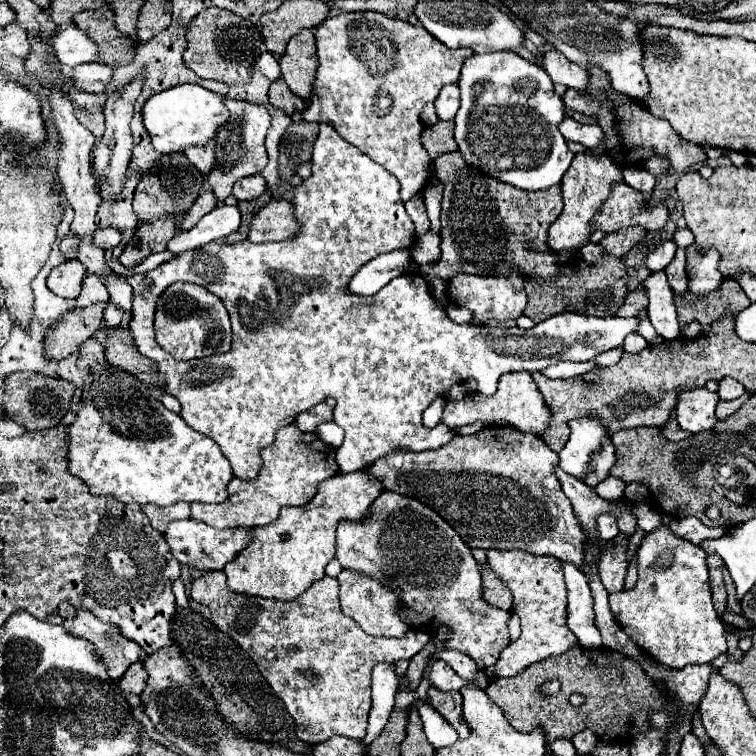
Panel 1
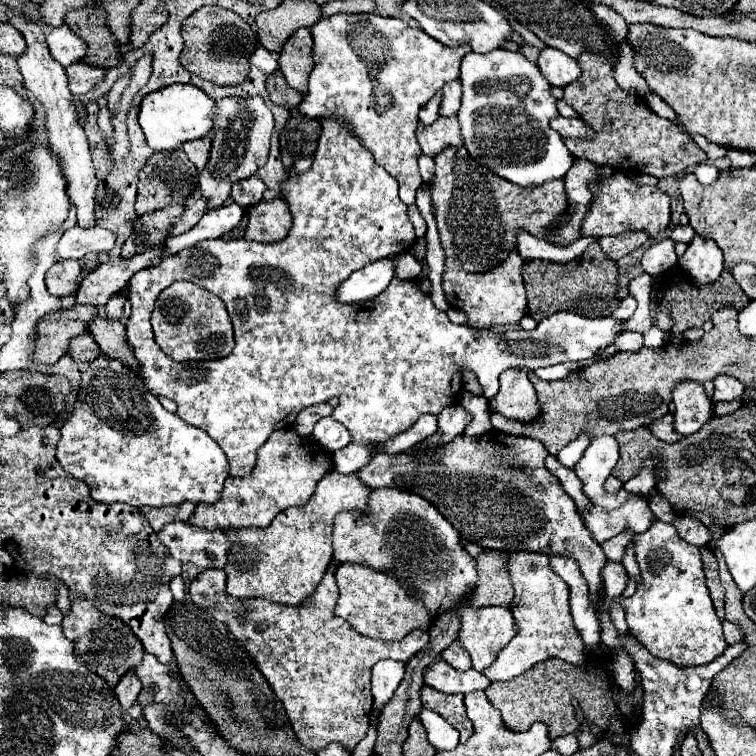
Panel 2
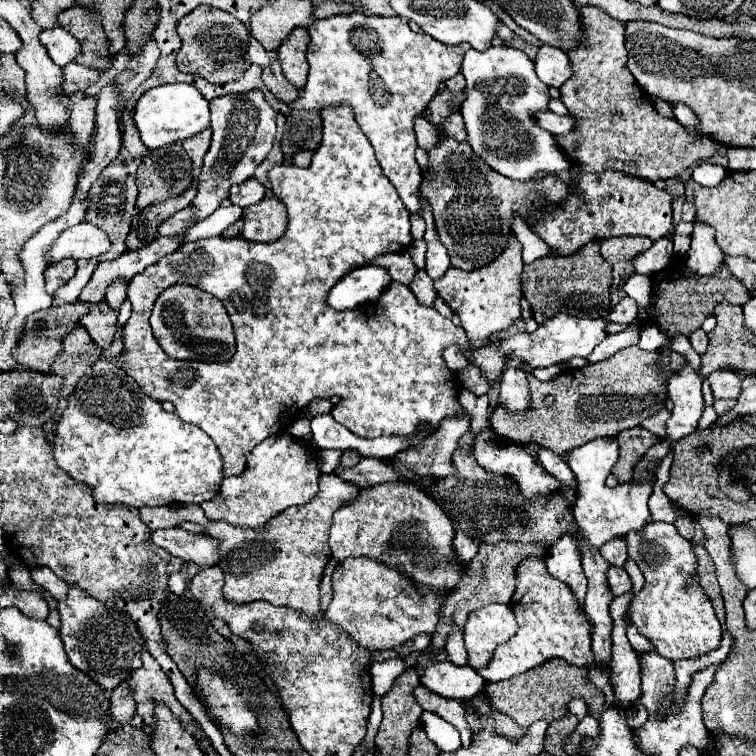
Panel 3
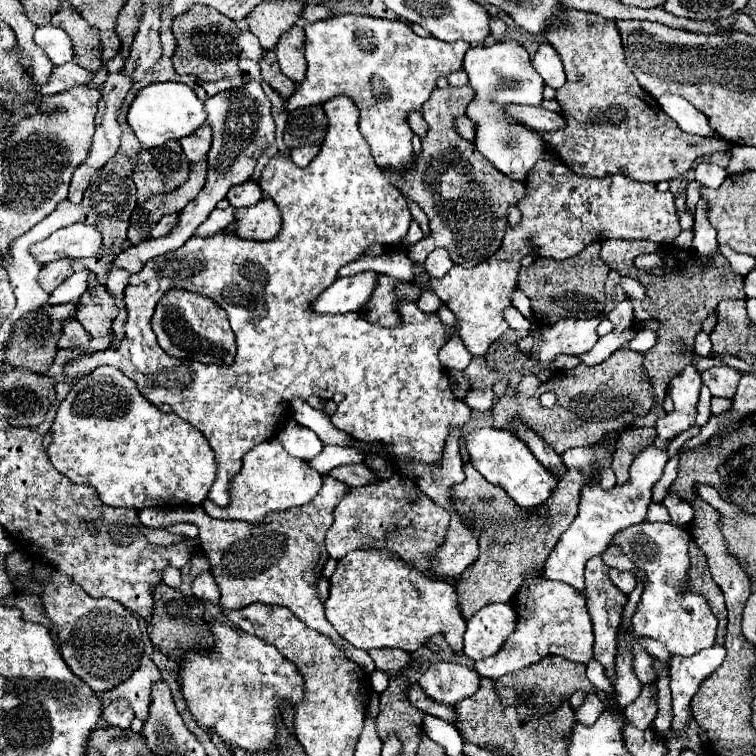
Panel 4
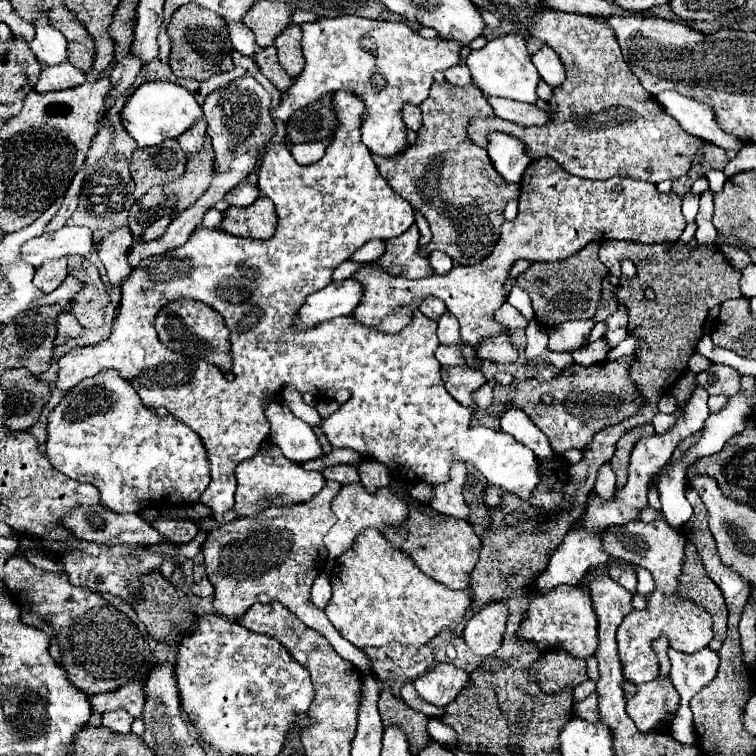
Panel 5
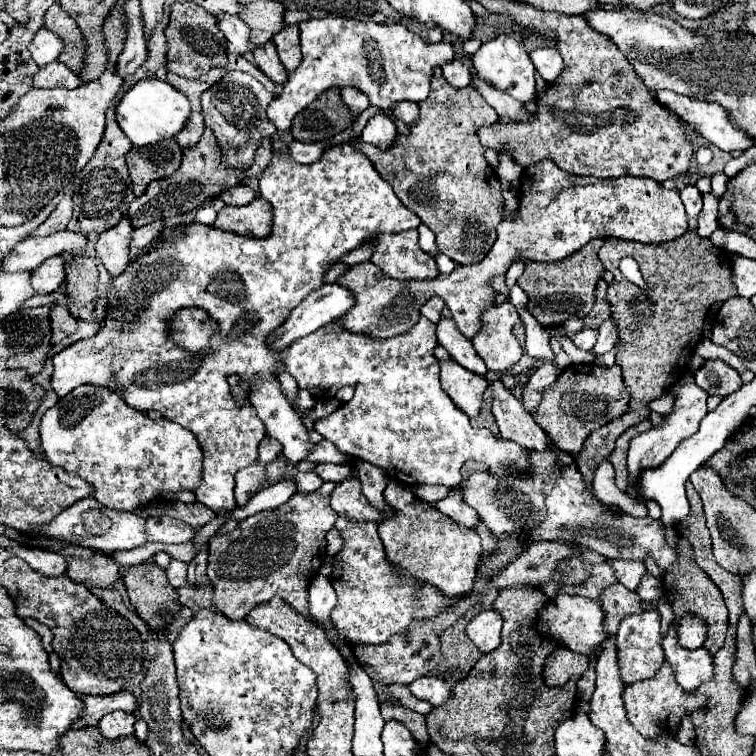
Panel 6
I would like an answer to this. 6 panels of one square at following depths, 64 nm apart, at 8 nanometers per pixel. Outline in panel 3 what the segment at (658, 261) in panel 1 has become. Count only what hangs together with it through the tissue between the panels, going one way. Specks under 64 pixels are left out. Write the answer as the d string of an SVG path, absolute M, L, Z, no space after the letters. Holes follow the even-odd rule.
M664 238L652 244L652 248L644 250L642 254L638 254L634 258L634 270L638 274L646 274L652 276L660 270L664 270L672 260L672 240Z

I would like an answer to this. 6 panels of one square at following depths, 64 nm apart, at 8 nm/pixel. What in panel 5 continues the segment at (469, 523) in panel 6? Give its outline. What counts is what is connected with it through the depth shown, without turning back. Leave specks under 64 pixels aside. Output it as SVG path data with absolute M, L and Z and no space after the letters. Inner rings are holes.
M452 464L452 480L448 484L434 486L434 500L430 502L432 508L446 516L470 520L470 508L462 496L464 482L466 482L466 466Z

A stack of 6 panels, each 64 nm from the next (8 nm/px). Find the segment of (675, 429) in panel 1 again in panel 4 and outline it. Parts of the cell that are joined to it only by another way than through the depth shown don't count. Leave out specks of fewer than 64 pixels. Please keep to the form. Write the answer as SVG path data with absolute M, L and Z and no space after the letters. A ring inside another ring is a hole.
M604 240L600 258L606 262L612 270L622 272L634 280L638 280L646 288L646 298L630 298L632 308L634 308L634 330L654 330L658 340L656 344L644 352L644 362L642 370L648 376L648 382L652 384L656 402L652 410L642 416L632 420L632 426L654 426L658 416L664 416L662 402L666 398L668 384L674 376L678 376L686 364L692 362L694 356L694 336L702 330L702 322L708 318L708 314L718 306L720 300L732 298L732 300L744 300L744 278L736 274L728 260L718 252L714 258L708 260L708 264L698 264L698 258L692 250L668 246L664 250L664 262L658 268L652 270L638 270L634 266L634 258L640 254L652 254L658 252L658 244L646 242L646 240ZM682 344L686 344L686 352L682 352Z

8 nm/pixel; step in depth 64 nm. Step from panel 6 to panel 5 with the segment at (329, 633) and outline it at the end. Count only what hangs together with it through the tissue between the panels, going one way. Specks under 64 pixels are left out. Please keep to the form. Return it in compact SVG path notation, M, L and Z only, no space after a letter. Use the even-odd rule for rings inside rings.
M322 572L322 574L314 580L314 584L312 584L312 596L310 596L310 600L312 600L312 604L314 604L316 608L324 610L324 608L328 606L330 598L332 598L332 588L330 588L330 582L328 582L328 574Z

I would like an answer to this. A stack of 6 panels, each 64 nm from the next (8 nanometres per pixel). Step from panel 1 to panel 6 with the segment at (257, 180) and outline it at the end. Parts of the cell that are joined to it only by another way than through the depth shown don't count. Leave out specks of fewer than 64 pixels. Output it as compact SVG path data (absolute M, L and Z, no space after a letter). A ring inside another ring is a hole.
M240 184L240 186L230 188L230 190L226 190L224 194L220 194L220 200L222 200L224 204L228 204L228 206L242 206L242 204L252 202L254 196L256 196L256 194L254 194L246 184Z

